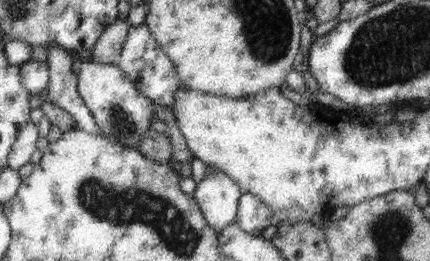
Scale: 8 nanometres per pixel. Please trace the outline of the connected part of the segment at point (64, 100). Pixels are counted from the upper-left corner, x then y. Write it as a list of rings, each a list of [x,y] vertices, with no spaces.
[[[50,45],[48,52],[49,84],[47,101],[61,107],[70,114],[75,127],[91,134],[102,135],[92,112],[85,106],[77,92],[77,75],[72,69],[72,50]]]

